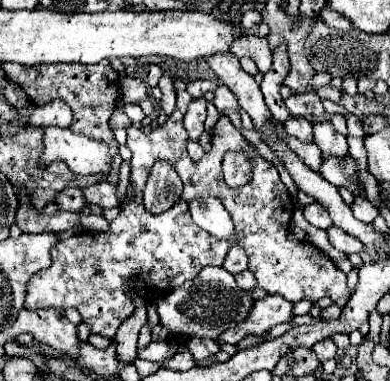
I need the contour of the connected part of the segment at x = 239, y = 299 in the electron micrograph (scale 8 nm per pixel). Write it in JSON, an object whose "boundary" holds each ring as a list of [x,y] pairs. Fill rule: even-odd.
{"boundary":[[[206,265],[192,281],[186,281],[182,287],[170,289],[166,293],[166,299],[158,301],[158,315],[160,323],[166,325],[174,335],[210,337],[216,341],[222,331],[236,327],[248,317],[252,303],[254,301],[246,293],[242,293],[234,277],[224,267]]]}

